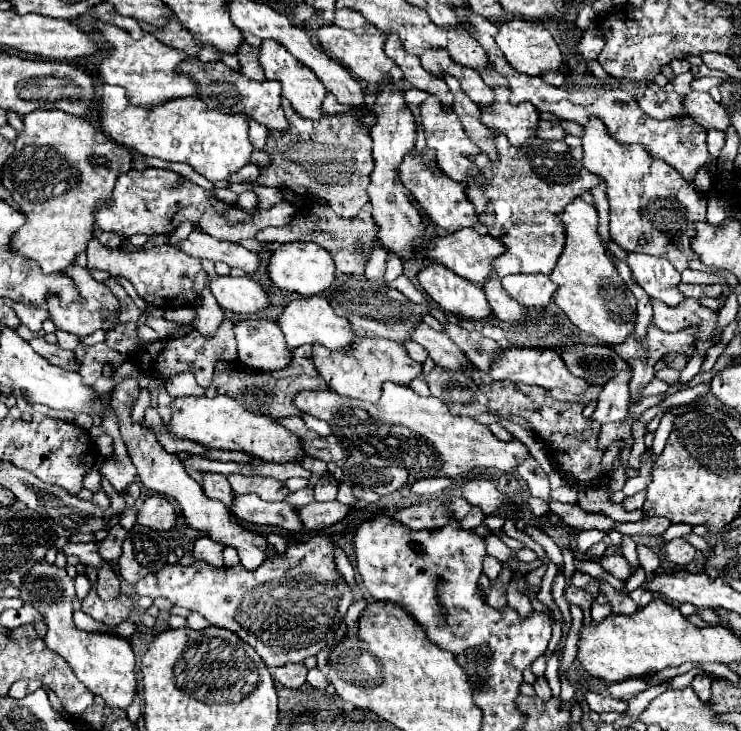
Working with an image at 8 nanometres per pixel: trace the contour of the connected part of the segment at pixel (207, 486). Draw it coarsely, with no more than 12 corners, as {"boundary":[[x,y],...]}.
{"boundary":[[204,472],[204,494],[230,508],[234,490],[226,476]]}

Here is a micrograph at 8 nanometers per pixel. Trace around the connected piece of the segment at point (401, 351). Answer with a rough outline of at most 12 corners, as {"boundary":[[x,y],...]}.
{"boundary":[[358,338],[352,352],[314,346],[328,386],[376,404],[384,382],[422,374],[392,340]]}

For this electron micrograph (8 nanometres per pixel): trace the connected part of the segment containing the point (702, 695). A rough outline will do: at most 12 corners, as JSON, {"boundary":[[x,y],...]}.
{"boundary":[[704,674],[692,680],[694,694],[708,702],[712,680]]}

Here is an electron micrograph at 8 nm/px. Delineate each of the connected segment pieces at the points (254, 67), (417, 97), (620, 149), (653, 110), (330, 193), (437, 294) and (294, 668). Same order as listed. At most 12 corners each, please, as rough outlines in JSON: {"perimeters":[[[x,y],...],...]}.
{"perimeters":[[[242,44],[236,56],[242,74],[262,80],[258,48]],[[412,88],[404,93],[408,106],[421,105],[427,92]],[[584,126],[610,236],[682,272],[706,196],[640,144]],[[638,86],[638,106],[656,120],[686,116],[682,94]],[[352,114],[270,130],[258,184],[368,204],[370,126]],[[442,264],[418,274],[444,312],[468,320],[492,314],[480,286]],[[284,664],[272,678],[286,688],[306,682],[302,664]]]}

